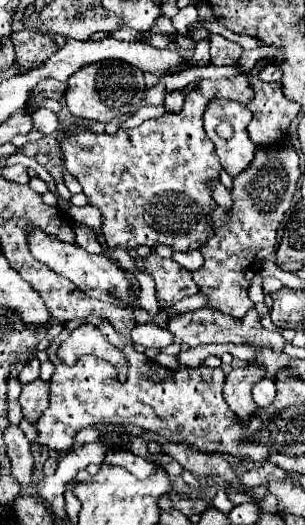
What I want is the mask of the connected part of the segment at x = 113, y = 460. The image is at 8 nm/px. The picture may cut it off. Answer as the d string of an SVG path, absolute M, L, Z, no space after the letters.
M109 449L105 455L105 463L109 465L119 465L123 469L127 469L129 473L133 473L137 479L147 479L147 475L151 475L155 471L155 465L149 461L145 461L143 457L137 457L129 451L121 451L121 449Z

